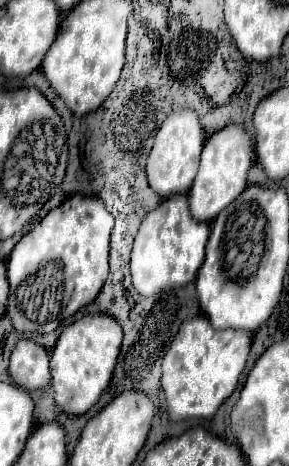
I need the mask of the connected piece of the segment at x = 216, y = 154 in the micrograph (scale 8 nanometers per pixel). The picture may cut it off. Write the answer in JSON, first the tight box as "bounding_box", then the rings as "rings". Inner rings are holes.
{"bounding_box":[188,124,254,222],"rings":[[[230,124],[220,132],[212,134],[202,150],[200,170],[188,192],[189,208],[194,220],[212,222],[238,194],[246,188],[246,176],[254,162],[254,144],[250,134],[238,124]]]}

